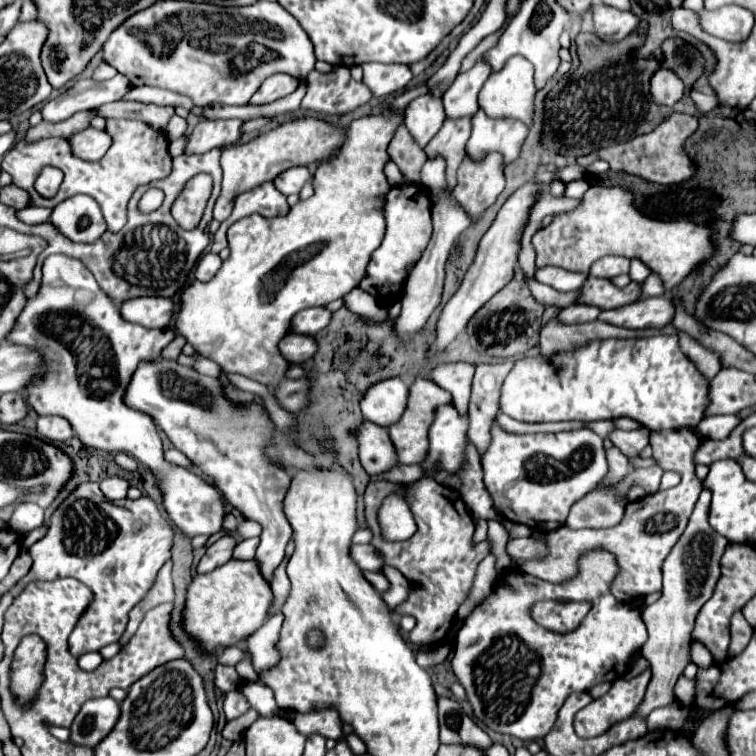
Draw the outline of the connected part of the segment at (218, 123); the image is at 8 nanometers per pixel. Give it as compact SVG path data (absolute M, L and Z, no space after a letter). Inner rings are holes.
M202 119L188 137L186 153L204 153L214 147L224 149L228 145L234 145L240 139L240 125L240 119Z

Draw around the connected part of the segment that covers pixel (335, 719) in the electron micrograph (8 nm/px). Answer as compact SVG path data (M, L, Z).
M326 707L324 711L322 709L312 709L308 713L294 711L290 715L290 719L302 735L320 733L328 739L340 739L342 737L342 719L340 719L338 711L332 709L332 707Z

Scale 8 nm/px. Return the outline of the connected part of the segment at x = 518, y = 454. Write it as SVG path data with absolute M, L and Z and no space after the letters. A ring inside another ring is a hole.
M496 423L482 465L484 485L494 501L494 509L504 519L522 523L540 533L562 527L570 507L592 493L608 477L602 437L584 427L562 433L512 435L502 431Z

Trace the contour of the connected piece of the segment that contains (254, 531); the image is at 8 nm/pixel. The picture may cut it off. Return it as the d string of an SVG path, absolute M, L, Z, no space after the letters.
M248 519L248 521L244 521L240 527L238 527L238 533L246 539L246 537L258 537L260 533L262 533L262 527L258 525L258 521L252 521L252 519Z

